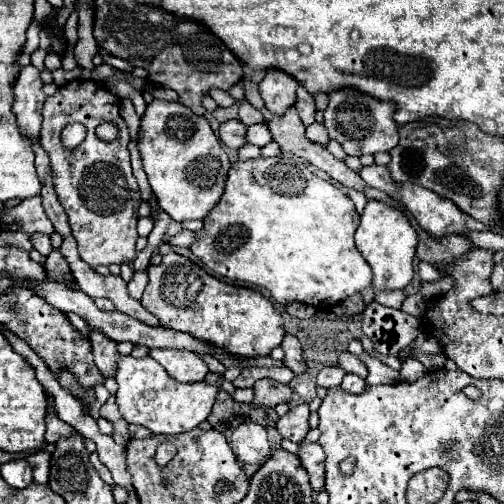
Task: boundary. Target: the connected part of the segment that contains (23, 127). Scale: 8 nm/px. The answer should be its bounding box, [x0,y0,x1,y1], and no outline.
[12,64,44,142]

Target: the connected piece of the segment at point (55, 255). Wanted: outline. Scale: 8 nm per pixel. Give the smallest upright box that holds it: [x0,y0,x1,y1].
[46,250,76,286]

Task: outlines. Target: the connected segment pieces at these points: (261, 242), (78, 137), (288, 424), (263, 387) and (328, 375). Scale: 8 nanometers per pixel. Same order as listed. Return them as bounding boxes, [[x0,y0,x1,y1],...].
[[192,156,372,308],[62,124,86,148],[276,404,310,442],[252,378,292,408],[316,366,344,388]]

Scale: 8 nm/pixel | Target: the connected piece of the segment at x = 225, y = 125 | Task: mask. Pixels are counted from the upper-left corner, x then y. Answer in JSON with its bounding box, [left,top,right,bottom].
[220,120,246,150]

